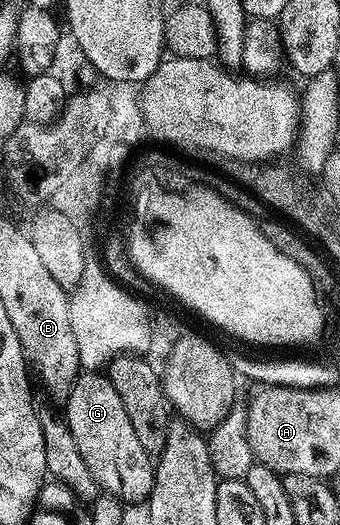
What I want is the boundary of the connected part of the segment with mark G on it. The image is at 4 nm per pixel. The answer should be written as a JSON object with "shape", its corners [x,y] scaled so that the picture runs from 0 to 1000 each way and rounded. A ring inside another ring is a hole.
{"shape":[[[250,707],[209,737],[203,754],[188,758],[191,787],[185,800],[221,829],[232,867],[274,899],[274,914],[306,937],[335,939],[371,958],[415,958],[450,935],[456,899],[444,865],[409,844],[385,798],[362,777],[350,745],[321,728],[318,716],[297,707]]]}

